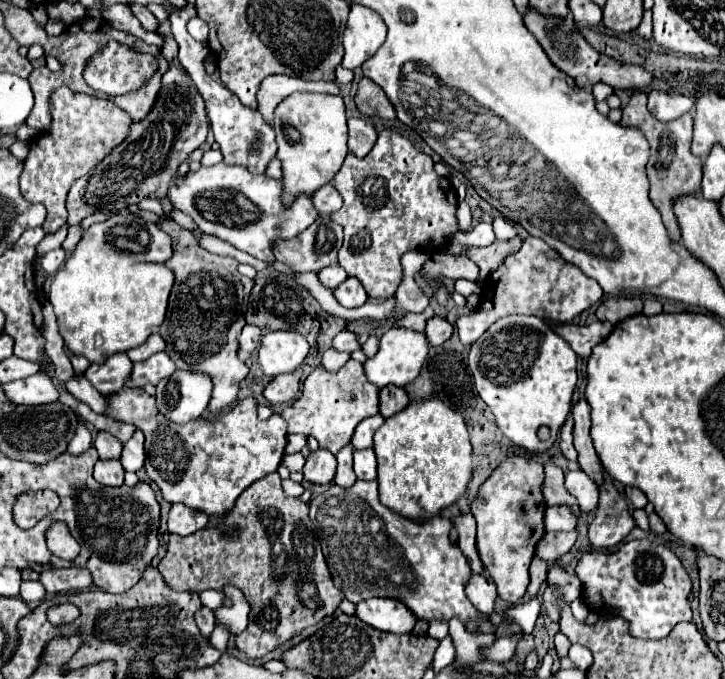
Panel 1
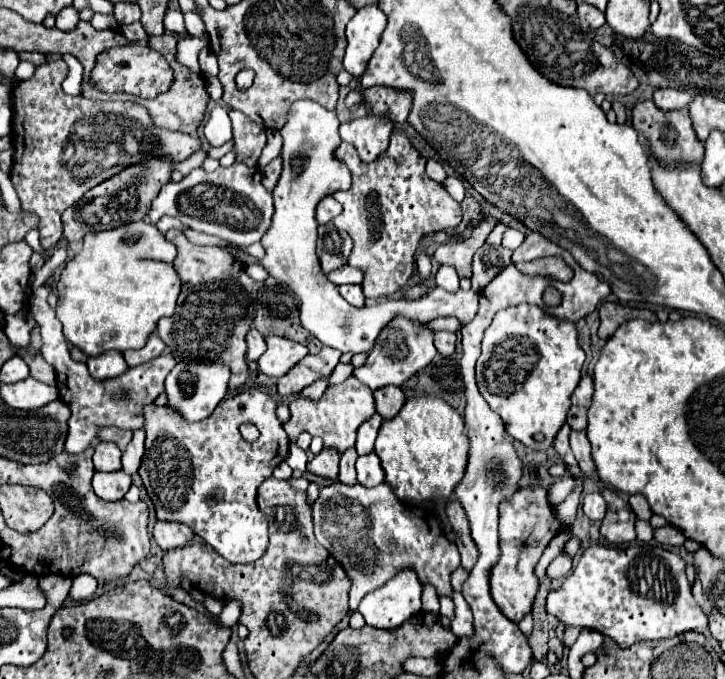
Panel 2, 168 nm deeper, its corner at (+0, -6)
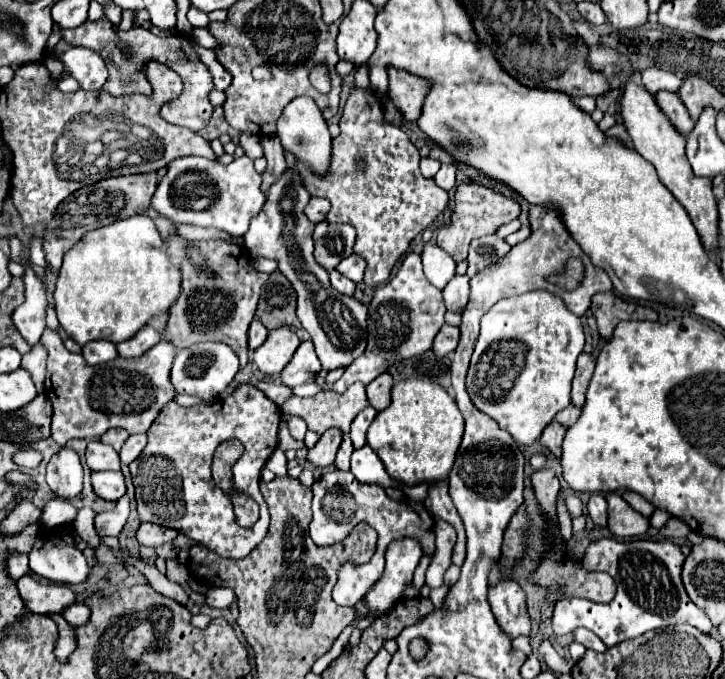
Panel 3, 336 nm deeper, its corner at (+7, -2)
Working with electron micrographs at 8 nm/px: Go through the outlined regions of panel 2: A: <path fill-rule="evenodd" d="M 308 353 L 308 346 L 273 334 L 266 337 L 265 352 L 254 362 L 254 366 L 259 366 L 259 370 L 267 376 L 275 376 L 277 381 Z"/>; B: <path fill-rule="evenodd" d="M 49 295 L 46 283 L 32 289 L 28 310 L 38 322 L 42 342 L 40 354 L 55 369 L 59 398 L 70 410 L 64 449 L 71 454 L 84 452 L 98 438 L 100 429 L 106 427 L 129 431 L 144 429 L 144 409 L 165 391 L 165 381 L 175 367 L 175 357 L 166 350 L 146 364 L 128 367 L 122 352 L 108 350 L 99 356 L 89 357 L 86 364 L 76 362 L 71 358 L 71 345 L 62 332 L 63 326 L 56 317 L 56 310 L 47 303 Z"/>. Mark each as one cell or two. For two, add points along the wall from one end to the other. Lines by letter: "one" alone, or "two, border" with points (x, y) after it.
A: one
B: two, border (86, 362), (88, 372), (95, 378), (115, 377), (125, 369), (128, 369)

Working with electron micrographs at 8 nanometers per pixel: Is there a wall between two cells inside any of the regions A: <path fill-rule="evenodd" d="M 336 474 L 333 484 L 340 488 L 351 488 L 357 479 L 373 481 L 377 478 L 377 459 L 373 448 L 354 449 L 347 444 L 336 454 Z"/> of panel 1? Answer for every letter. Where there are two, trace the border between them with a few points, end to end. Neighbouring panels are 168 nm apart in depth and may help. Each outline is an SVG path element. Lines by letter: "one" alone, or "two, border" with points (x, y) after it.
A: two, border (354, 449), (351, 454), (353, 470), (358, 478)

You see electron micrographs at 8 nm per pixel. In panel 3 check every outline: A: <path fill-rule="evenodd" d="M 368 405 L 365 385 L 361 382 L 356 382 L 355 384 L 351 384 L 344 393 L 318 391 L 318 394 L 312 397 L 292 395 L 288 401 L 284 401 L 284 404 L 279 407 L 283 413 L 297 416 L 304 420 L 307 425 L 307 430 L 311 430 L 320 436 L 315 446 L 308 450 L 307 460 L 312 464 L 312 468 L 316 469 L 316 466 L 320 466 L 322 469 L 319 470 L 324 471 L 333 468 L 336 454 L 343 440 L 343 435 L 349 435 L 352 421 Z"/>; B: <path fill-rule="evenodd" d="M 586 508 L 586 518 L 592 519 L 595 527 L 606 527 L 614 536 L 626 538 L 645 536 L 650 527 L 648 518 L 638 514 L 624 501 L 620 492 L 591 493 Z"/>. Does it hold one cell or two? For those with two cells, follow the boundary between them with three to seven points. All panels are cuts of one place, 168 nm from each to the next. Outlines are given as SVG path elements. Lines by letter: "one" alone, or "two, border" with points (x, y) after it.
A: two, border (343, 434), (336, 427), (330, 427), (320, 436)
B: two, border (604, 494), (606, 510), (607, 525)

